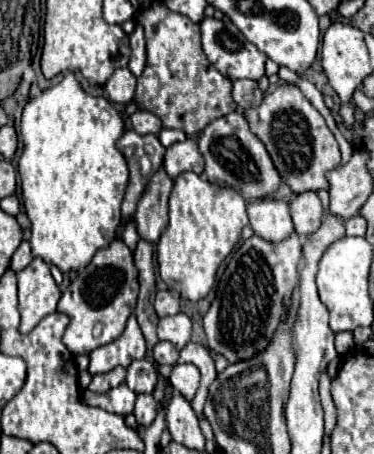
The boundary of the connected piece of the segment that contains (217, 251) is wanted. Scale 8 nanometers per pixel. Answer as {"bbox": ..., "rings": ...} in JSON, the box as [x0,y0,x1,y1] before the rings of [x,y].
{"bbox":[157,172,247,302],"rings":[[[195,172],[179,174],[169,198],[169,226],[157,244],[159,274],[169,290],[177,290],[191,302],[205,298],[215,282],[217,268],[235,248],[247,224],[247,202],[239,192],[211,184]]]}

